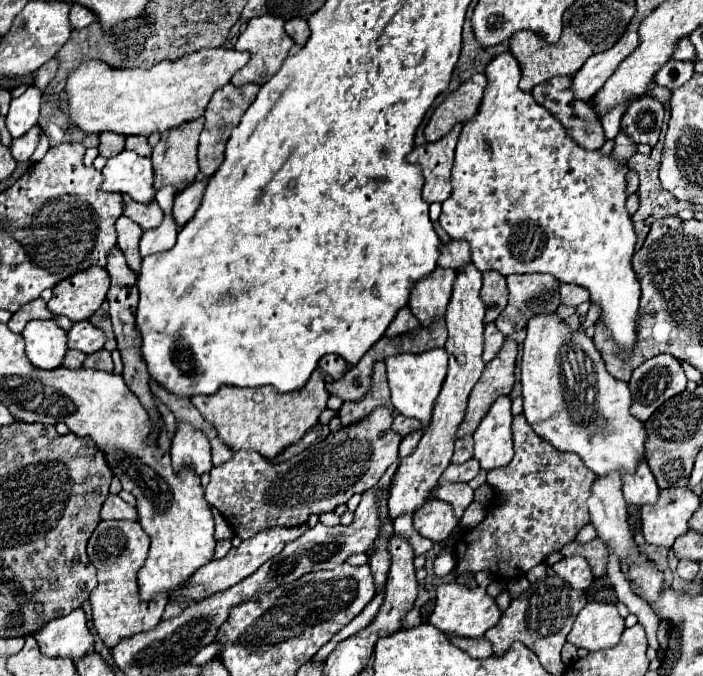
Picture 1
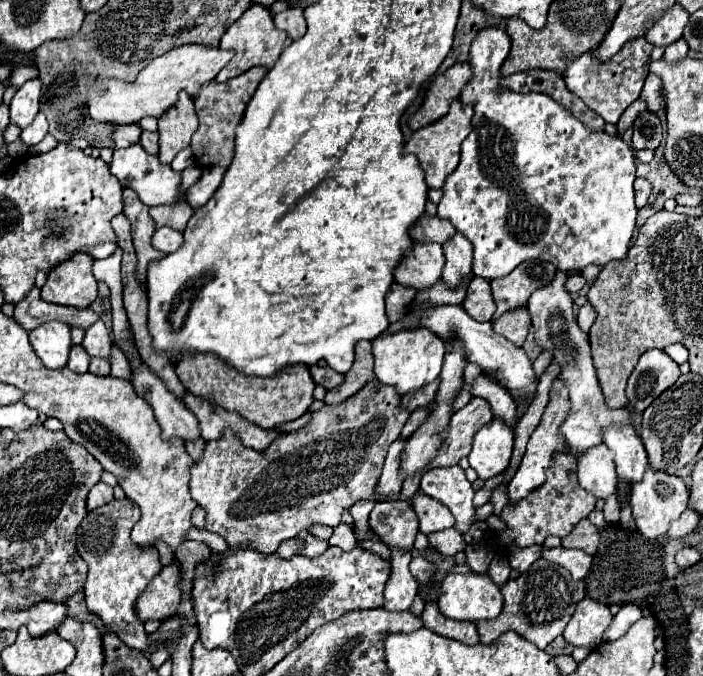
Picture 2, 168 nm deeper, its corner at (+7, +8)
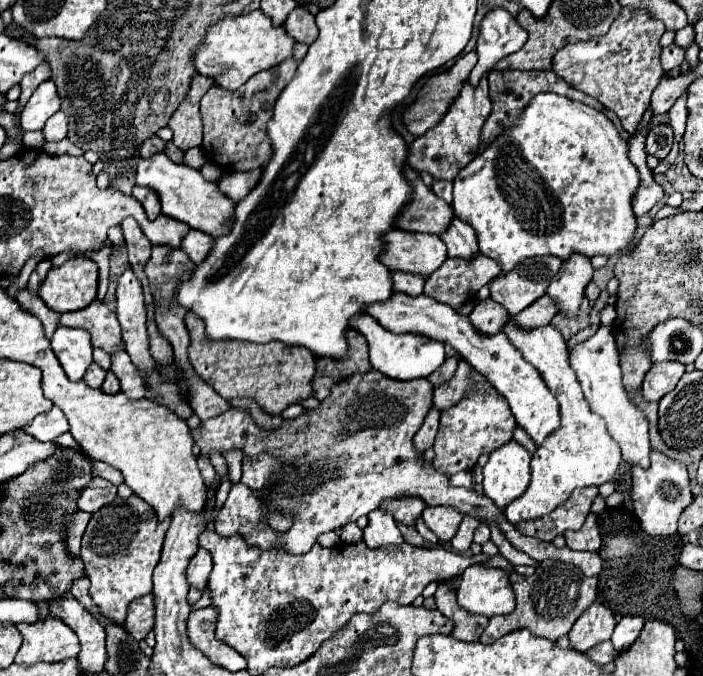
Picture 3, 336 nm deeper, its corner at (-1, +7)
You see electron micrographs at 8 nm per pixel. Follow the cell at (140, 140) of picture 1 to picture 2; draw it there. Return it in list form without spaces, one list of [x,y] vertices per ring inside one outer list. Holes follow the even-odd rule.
[[[142,132],[140,146],[142,146],[148,154],[158,156],[158,134],[156,134],[156,132]]]

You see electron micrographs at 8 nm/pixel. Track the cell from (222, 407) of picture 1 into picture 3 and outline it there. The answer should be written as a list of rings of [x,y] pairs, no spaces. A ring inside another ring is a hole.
[[[186,315],[186,327],[190,333],[190,347],[188,347],[190,363],[194,365],[196,373],[206,383],[210,383],[216,389],[216,393],[222,395],[224,399],[248,397],[254,403],[258,403],[262,411],[266,411],[268,415],[280,415],[286,407],[314,395],[310,379],[316,373],[316,357],[308,355],[308,351],[304,351],[302,347],[284,347],[282,343],[268,343],[264,347],[256,343],[208,343],[208,339],[204,339],[204,323],[200,323],[196,315]]]

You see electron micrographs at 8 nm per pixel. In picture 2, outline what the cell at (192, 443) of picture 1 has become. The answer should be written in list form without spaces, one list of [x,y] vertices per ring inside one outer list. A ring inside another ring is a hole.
[[[146,364],[132,370],[132,384],[134,392],[154,410],[154,416],[162,428],[162,438],[170,440],[172,436],[180,436],[182,440],[196,440],[200,436],[192,410],[188,410],[186,404],[180,402]]]

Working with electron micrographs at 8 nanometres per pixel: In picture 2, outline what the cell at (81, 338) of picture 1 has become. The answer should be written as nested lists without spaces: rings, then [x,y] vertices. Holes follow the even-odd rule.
[[[96,322],[92,328],[86,330],[86,338],[82,342],[84,350],[90,354],[90,356],[100,356],[100,358],[106,358],[110,360],[110,350],[112,350],[112,340],[108,336],[108,330],[104,326],[104,322]]]

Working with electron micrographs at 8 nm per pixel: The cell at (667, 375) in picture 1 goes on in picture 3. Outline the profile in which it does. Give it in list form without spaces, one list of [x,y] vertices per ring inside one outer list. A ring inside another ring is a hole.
[[[662,361],[654,363],[646,373],[642,383],[642,395],[646,401],[660,401],[666,393],[670,393],[680,377],[684,375],[684,365],[678,361]]]

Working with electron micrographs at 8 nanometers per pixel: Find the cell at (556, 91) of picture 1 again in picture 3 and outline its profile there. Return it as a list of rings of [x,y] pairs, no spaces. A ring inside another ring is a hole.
[[[492,71],[488,75],[488,83],[490,83],[490,95],[492,95],[492,113],[484,123],[482,143],[488,143],[488,139],[494,139],[496,135],[500,135],[500,131],[504,131],[504,127],[510,127],[512,119],[516,119],[516,115],[520,115],[524,105],[528,105],[528,101],[536,93],[542,93],[542,91],[550,91],[550,93],[556,93],[556,95],[564,95],[568,99],[576,99],[580,103],[586,103],[586,105],[594,107],[596,111],[604,109],[594,97],[574,89],[562,77],[558,77],[554,71]]]

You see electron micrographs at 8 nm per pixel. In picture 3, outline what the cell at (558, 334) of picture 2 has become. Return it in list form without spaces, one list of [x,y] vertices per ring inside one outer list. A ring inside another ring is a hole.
[[[572,255],[562,263],[558,275],[550,281],[546,295],[556,303],[558,311],[564,313],[564,317],[572,319],[578,315],[580,303],[584,299],[584,287],[590,283],[592,273],[594,269],[590,259]]]

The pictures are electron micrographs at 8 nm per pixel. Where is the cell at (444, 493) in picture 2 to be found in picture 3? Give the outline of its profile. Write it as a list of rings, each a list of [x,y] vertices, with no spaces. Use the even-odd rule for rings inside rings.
[[[460,471],[460,473],[452,475],[452,477],[450,477],[450,485],[454,485],[454,487],[464,487],[464,489],[472,489],[472,487],[474,487],[474,481],[472,481],[470,471]]]

